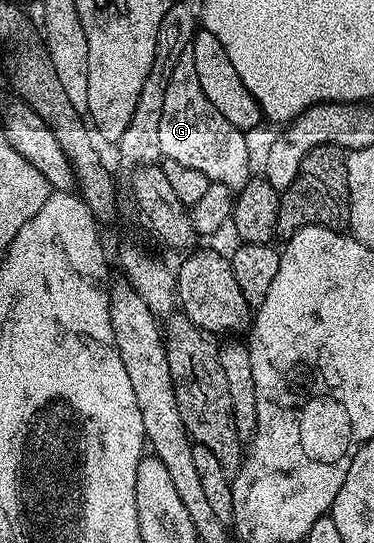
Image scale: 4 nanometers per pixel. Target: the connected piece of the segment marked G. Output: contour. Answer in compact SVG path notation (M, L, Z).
M192 47L183 50L171 80L167 84L167 93L163 96L162 117L159 120L159 148L162 155L171 160L179 160L188 168L198 169L210 182L227 184L234 192L242 190L251 177L249 171L249 142L246 131L235 128L203 92L199 84L199 72L195 72L195 60Z

